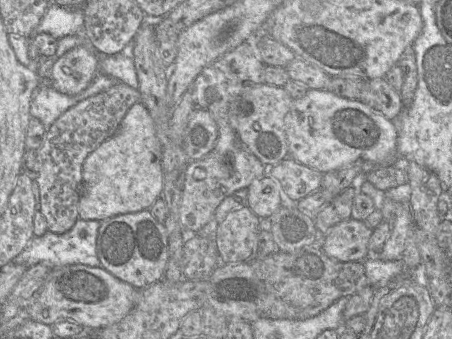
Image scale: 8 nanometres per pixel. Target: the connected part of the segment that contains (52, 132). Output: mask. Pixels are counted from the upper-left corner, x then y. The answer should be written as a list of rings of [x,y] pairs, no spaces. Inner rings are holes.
[[[123,82],[88,97],[63,112],[47,129],[45,140],[36,150],[35,181],[39,186],[40,204],[38,210],[47,222],[47,230],[56,234],[69,231],[77,221],[78,203],[82,187],[82,164],[86,157],[118,129],[128,109],[140,101],[140,93]]]

